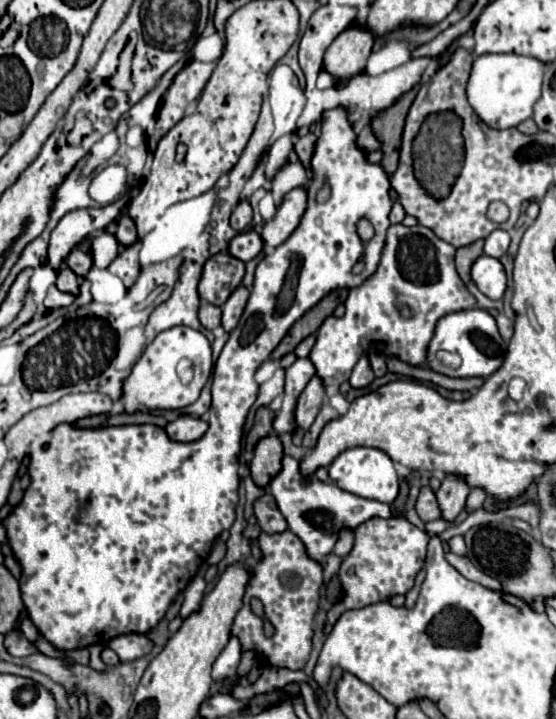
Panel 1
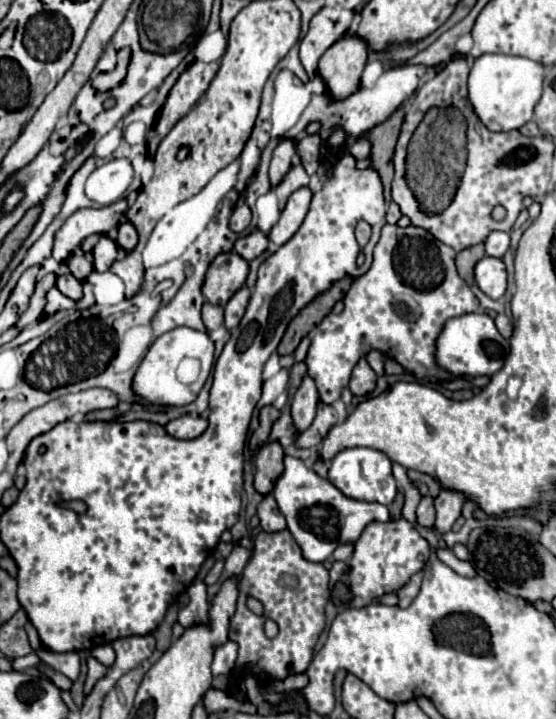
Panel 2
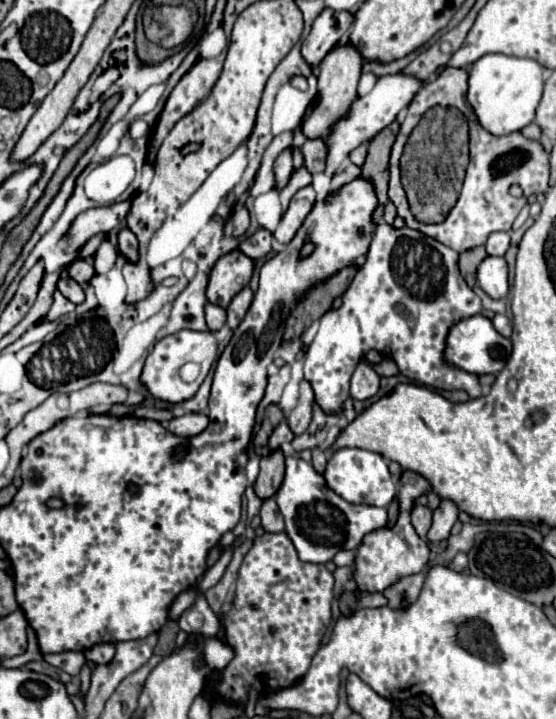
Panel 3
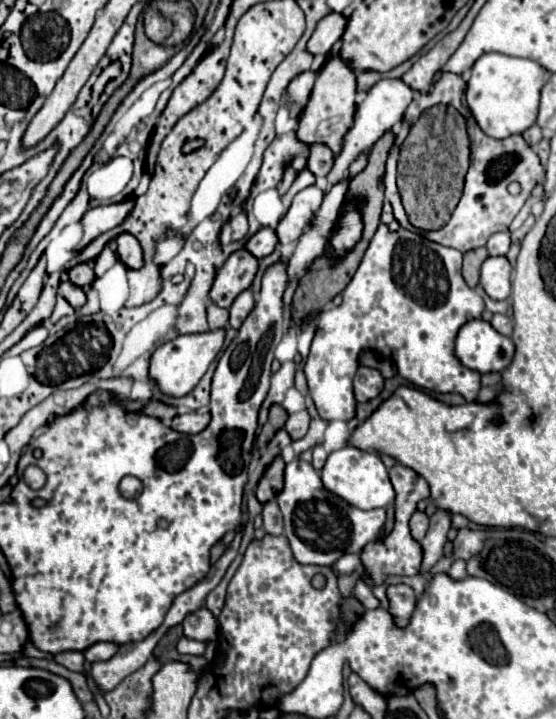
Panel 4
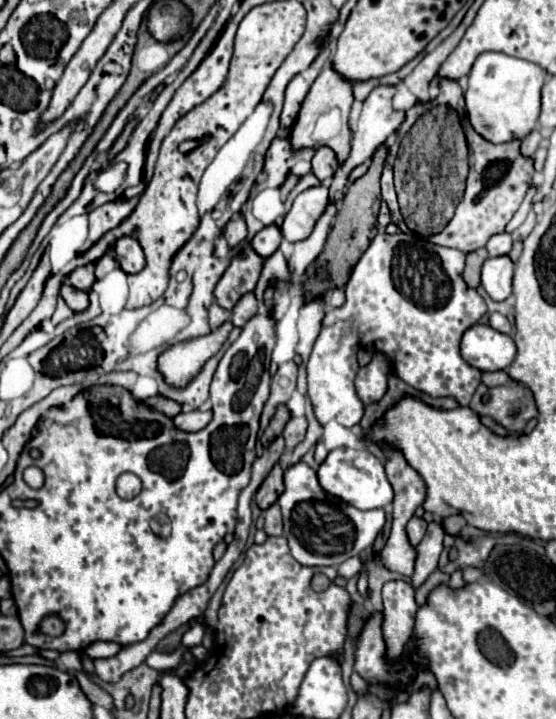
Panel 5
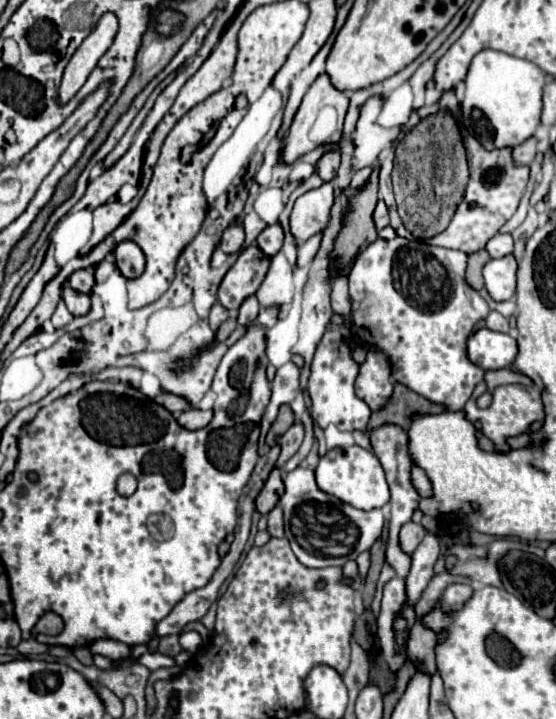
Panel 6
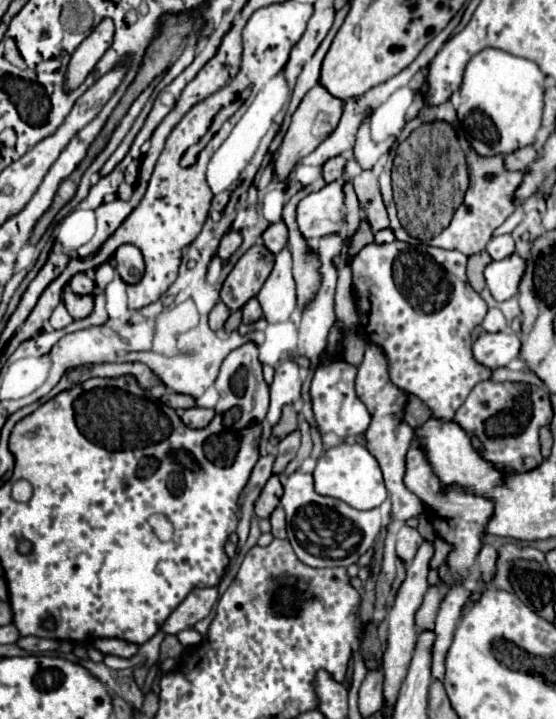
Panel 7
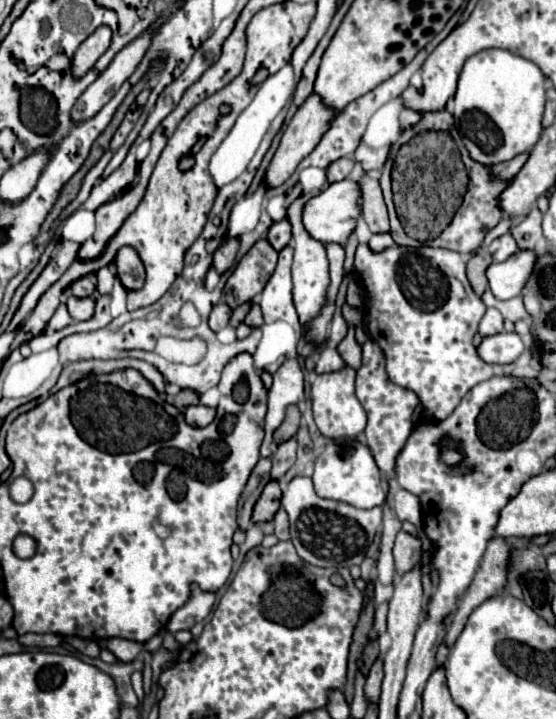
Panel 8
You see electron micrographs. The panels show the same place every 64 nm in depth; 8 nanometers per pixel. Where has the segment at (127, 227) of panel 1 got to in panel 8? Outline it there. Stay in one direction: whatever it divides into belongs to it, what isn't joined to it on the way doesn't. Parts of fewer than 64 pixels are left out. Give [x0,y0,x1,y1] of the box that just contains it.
[114,246,144,290]

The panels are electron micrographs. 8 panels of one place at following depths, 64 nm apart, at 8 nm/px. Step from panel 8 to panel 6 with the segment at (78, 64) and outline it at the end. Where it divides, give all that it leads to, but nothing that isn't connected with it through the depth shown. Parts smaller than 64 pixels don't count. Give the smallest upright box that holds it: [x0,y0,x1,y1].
[58,14,118,104]

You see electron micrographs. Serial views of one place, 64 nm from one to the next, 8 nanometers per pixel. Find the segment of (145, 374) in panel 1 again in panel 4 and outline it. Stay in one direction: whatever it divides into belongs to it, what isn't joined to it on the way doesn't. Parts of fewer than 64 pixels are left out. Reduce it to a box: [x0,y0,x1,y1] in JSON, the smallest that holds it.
[150,328,224,396]

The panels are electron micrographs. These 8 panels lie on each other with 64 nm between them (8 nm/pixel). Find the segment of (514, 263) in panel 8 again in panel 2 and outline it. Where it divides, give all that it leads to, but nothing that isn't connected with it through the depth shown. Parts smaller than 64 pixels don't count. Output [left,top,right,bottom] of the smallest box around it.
[476,256,506,300]

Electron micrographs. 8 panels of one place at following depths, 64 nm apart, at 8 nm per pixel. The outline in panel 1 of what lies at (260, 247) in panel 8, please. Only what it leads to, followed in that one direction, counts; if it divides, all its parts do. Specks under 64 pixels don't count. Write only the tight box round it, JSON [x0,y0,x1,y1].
[198,252,244,306]

